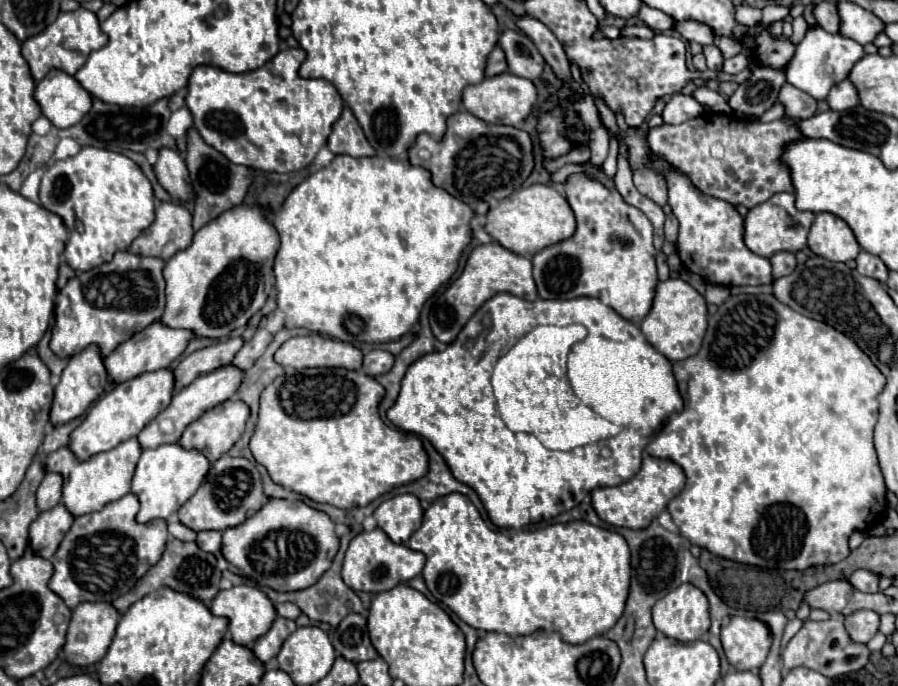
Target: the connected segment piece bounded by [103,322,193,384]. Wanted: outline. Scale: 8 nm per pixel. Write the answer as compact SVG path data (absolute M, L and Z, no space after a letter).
M153 322L151 326L147 326L145 330L137 332L135 336L131 336L127 342L123 342L117 350L113 350L103 362L105 362L105 370L107 370L107 376L111 378L111 382L119 384L119 382L127 382L131 378L137 378L139 374L145 374L145 372L155 372L155 370L161 370L161 368L167 368L171 366L173 360L177 360L187 342L193 338L193 334L189 330L173 330L173 328L167 328L163 326L161 322Z

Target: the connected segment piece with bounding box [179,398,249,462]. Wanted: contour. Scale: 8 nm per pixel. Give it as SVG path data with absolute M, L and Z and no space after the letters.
M229 398L225 402L221 402L219 406L215 406L213 410L205 412L201 418L197 418L195 422L191 422L183 436L179 438L179 446L183 446L185 450L199 450L209 462L215 462L219 456L227 454L231 450L231 446L239 440L239 436L243 434L245 430L245 424L247 424L247 418L249 418L249 408L247 404L243 404L241 400L237 398Z

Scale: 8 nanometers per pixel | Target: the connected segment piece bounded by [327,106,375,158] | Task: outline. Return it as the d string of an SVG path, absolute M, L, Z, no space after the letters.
M345 106L341 118L333 124L333 130L327 140L327 148L333 154L349 154L353 158L361 156L375 156L375 148L367 142L359 122L355 120L353 112Z

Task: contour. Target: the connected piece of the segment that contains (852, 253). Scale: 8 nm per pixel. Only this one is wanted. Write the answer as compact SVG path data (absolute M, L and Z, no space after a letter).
M821 212L809 232L809 250L831 262L847 262L857 258L861 246L847 222L835 214Z

